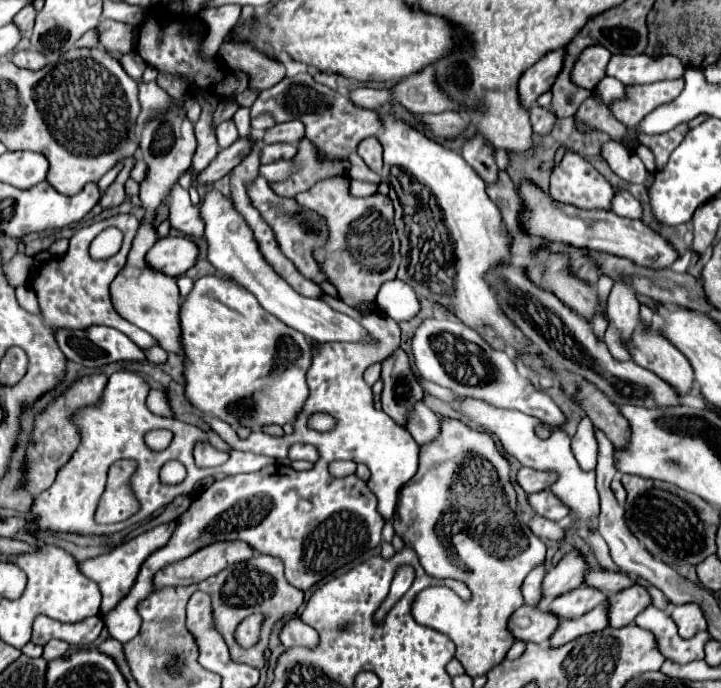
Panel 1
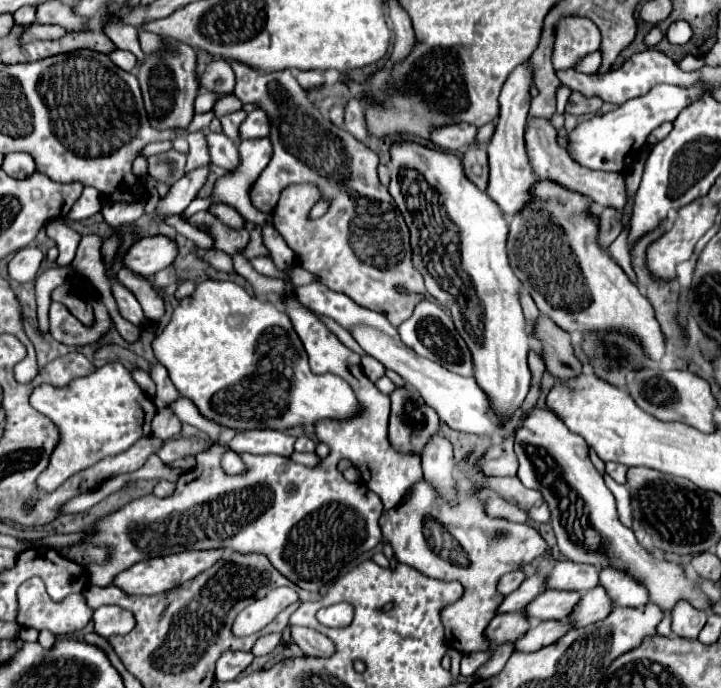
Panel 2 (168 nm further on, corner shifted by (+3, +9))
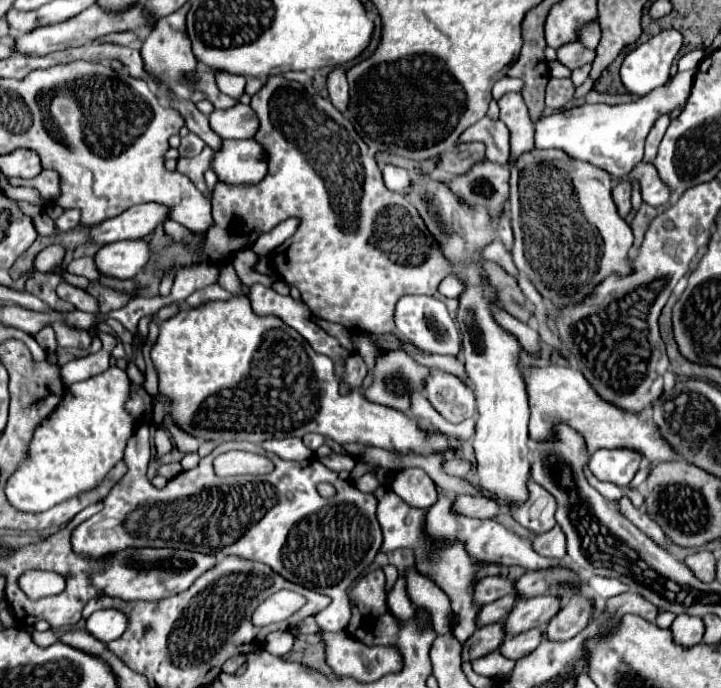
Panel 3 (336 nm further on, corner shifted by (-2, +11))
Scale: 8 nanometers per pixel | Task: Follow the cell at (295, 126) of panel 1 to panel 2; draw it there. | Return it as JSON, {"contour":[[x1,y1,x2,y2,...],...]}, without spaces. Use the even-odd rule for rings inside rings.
{"contour":[[253,109,239,127,239,139,257,139,269,135,269,121,261,109]]}

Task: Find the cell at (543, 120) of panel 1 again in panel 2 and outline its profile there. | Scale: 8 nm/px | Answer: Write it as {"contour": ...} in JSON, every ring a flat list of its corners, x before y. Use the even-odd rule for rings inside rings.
{"contour":[[529,119,527,121,527,131,525,131,525,147,527,147,529,161,531,161,531,169,535,171,537,177,561,183,561,185,565,185,573,191,579,191,579,193,591,197,599,209,615,207,617,211,623,211,625,205,629,203,627,187,625,187,625,175,623,173,591,171,591,169,585,169,585,167,573,163,573,159,567,155,567,151,559,147,557,131,551,125,551,121,547,121,547,119]]}

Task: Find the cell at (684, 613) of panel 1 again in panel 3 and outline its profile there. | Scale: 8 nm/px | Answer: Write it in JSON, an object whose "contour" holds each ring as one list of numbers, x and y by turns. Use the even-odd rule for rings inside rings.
{"contour":[[678,615,672,623,672,633,674,633,674,641,686,647,692,647,696,643,702,641,704,635,704,621,702,617,690,617,690,615]]}

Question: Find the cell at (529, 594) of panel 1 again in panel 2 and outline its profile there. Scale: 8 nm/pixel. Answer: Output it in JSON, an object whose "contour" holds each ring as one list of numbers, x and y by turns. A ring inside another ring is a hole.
{"contour":[[521,571,505,573,505,575,499,579,499,583,497,583,497,591,499,591,501,595,509,595,511,591,515,591,515,589,521,585,523,579,525,579,525,575,523,575]]}

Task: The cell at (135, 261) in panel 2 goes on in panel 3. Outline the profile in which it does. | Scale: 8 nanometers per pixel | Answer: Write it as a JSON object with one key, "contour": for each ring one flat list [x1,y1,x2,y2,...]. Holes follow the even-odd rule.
{"contour":[[144,239,138,241,120,241,114,245,104,245,94,261,100,273,118,279,136,277,146,263,150,261,150,243]]}

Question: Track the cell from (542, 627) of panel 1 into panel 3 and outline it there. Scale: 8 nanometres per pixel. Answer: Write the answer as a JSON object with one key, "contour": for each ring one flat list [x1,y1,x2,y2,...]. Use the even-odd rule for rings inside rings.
{"contour":[[492,623,486,627,480,627,474,637,470,637,470,641,464,643,464,651,462,651,462,659,464,661,472,661,476,657,488,655,492,651,496,651,502,641,506,637,506,629,502,623]]}

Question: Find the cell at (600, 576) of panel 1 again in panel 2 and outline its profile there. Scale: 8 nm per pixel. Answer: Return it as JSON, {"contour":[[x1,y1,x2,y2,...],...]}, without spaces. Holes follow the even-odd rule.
{"contour":[[557,561,545,579,545,589,585,593,597,585,599,571,589,565]]}

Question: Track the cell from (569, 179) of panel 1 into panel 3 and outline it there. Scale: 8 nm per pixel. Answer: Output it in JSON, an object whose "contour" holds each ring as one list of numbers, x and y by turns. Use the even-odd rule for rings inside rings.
{"contour":[[550,79,548,87,546,87,546,107,550,107,552,111,562,109,574,95,574,85,572,79]]}

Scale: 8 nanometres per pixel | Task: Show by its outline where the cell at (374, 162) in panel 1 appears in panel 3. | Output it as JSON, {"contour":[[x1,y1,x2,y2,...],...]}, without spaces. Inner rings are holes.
{"contour":[[334,69,328,75,326,89,330,93,332,105,338,107,342,113,346,113,348,111,348,81,346,81,346,73,342,69]]}

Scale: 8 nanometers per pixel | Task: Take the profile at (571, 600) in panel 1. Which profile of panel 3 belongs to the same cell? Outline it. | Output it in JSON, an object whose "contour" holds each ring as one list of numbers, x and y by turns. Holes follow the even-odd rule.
{"contour":[[554,595,518,599,518,603,514,605,514,609,506,619,506,625,504,625,506,635,512,637,534,627,544,629,546,621,550,621,550,617,554,617,554,613,558,613,560,607,562,607,562,599]]}

